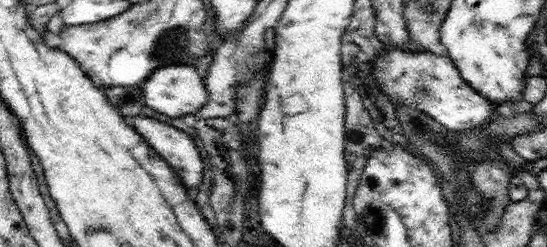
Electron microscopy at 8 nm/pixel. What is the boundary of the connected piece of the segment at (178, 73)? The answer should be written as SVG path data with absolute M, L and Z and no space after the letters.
M190 64L157 68L156 72L142 84L144 100L148 107L157 113L170 116L170 118L184 115L194 116L198 110L202 110L208 102L208 91L206 91L206 83L204 83L204 73L196 72L196 70L197 67Z

